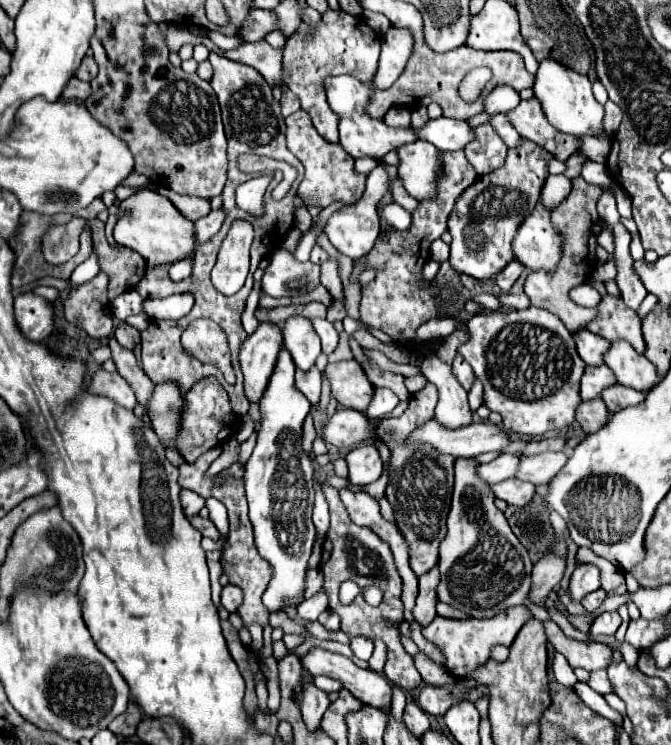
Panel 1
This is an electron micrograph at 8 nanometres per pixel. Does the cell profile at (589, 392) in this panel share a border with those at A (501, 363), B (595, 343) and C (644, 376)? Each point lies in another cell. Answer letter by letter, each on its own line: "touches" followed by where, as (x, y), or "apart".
A: touches (579, 383)
B: touches (594, 365)
C: touches (611, 370)

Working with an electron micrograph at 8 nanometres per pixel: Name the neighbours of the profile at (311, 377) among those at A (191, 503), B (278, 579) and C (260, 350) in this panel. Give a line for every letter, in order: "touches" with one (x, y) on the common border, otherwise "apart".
A: apart
B: touches (300, 390)
C: apart

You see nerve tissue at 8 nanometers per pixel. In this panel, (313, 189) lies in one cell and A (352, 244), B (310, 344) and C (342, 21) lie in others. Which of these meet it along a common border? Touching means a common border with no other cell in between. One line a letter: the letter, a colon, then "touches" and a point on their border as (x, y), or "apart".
A: touches (363, 193)
B: apart
C: touches (316, 128)

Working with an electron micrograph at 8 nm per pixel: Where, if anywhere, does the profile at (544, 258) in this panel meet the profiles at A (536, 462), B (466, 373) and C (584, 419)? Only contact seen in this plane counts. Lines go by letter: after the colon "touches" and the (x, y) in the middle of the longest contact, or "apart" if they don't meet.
A: apart
B: apart
C: apart

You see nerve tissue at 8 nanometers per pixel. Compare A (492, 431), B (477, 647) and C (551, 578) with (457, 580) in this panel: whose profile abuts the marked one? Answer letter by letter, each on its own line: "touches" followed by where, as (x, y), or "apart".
A: touches (464, 457)
B: touches (494, 616)
C: touches (530, 578)

